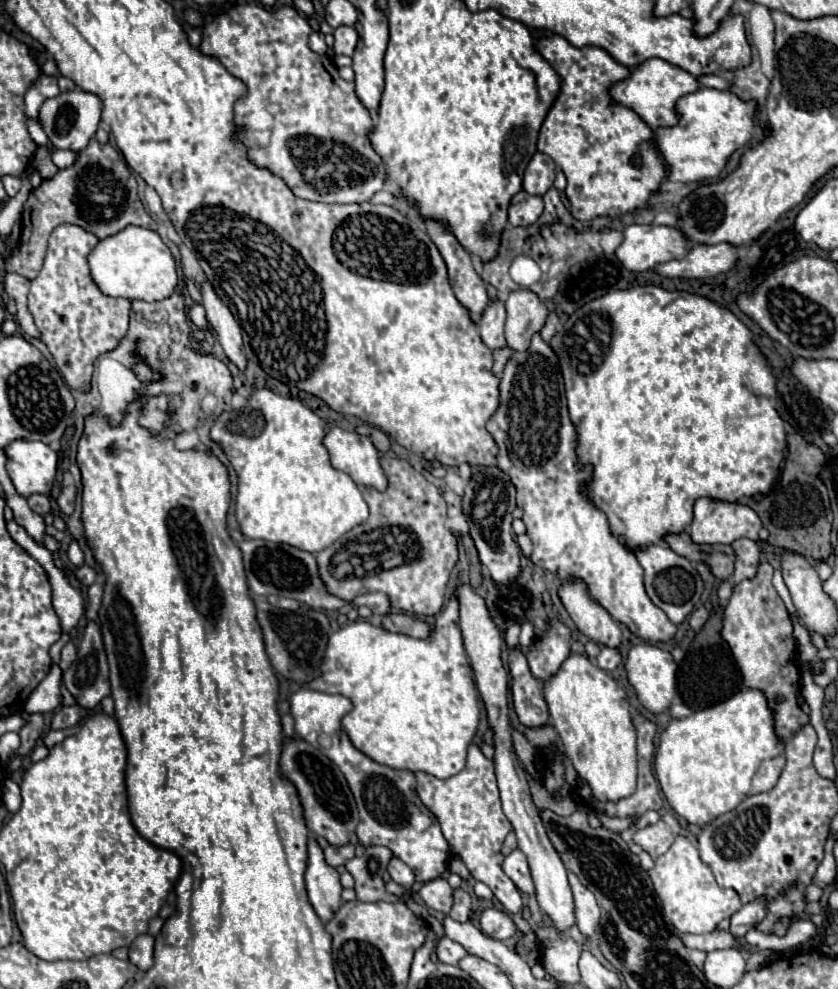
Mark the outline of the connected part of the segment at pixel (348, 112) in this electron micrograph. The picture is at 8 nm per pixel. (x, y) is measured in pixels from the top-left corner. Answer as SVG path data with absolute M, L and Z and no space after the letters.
M240 5L204 27L200 53L216 57L230 75L246 83L246 95L234 105L234 139L244 143L256 167L270 169L296 197L318 203L362 203L384 187L386 171L374 153L368 131L374 127L370 111L354 93L354 83L340 79L336 65L308 47L312 27L294 7L268 11L262 5Z

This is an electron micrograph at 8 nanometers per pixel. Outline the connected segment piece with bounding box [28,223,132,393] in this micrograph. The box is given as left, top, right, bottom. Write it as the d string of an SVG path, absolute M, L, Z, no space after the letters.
M62 223L50 239L48 251L40 275L30 281L28 309L36 327L42 333L42 341L50 349L60 375L68 387L80 393L90 391L90 379L94 373L94 361L120 345L128 331L132 305L128 299L114 299L100 293L92 283L86 255L98 243L94 233L88 233L80 225Z

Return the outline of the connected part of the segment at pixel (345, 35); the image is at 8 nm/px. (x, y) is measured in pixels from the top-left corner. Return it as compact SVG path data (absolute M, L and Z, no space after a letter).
M338 27L334 31L334 51L336 55L352 55L358 43L358 33L354 27Z

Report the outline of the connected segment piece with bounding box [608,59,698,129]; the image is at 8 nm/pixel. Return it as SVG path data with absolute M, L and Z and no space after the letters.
M648 59L636 67L630 69L630 77L616 81L610 85L608 93L616 103L622 103L624 107L632 109L638 113L638 117L650 127L650 129L658 129L658 127L670 127L676 125L676 113L674 113L674 103L676 99L680 99L686 93L692 93L698 89L698 81L694 75L690 75L688 71L670 65L664 59Z

